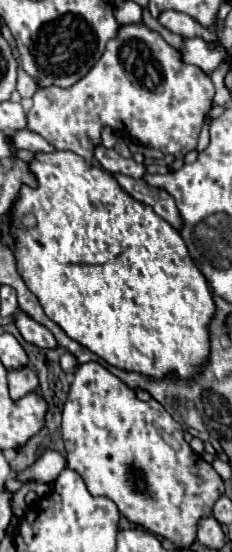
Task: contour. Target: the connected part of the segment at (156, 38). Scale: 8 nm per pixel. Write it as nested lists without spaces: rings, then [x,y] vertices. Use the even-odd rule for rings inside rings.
[[[144,23],[120,25],[116,37],[108,41],[106,51],[100,61],[72,87],[46,87],[32,97],[32,107],[28,111],[28,129],[42,135],[56,149],[74,151],[84,159],[92,159],[92,151],[100,145],[102,127],[112,127],[116,133],[138,139],[140,143],[162,151],[164,155],[174,155],[184,159],[188,151],[196,149],[196,139],[204,123],[204,115],[210,111],[214,99],[214,85],[202,69],[182,61],[178,49],[170,47],[158,31],[148,29]]]

